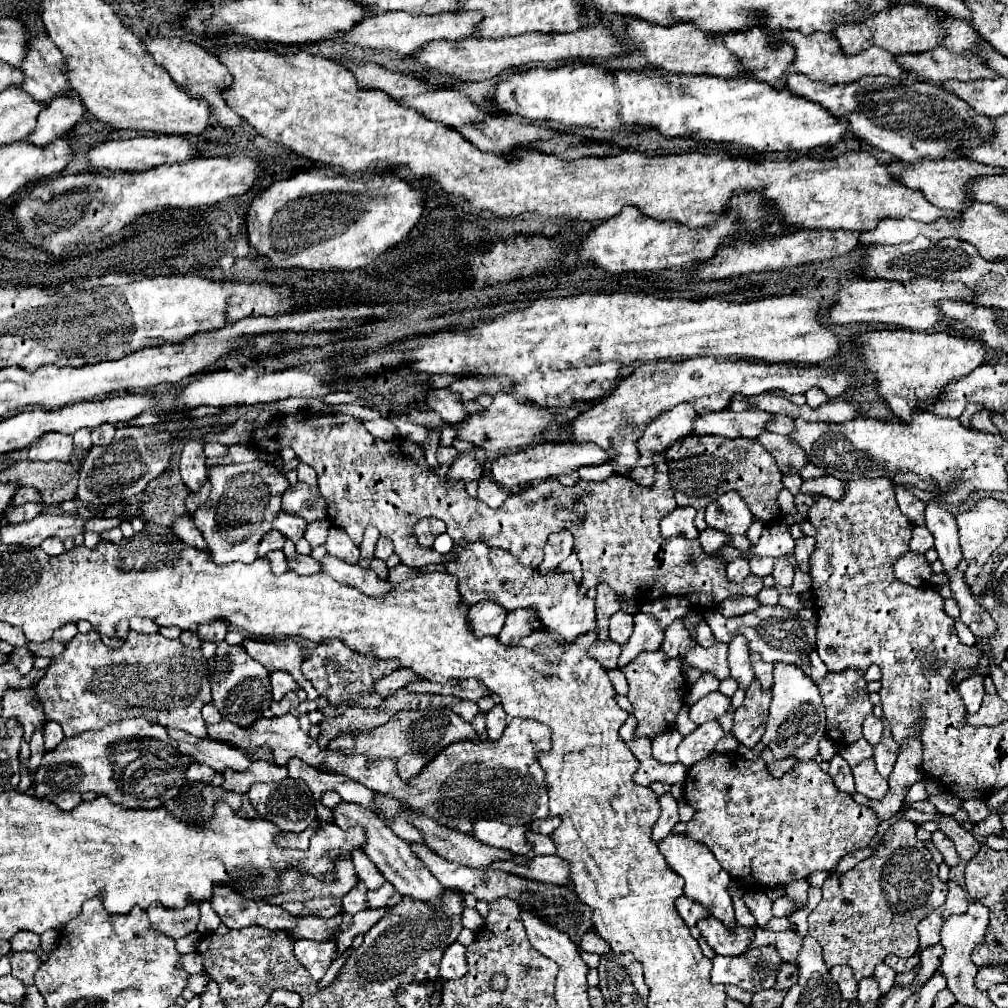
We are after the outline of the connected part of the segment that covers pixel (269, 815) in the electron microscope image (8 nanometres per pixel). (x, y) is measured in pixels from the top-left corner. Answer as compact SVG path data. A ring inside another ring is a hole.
M288 777L288 779L278 781L278 783L254 783L248 791L248 801L258 811L258 815L262 819L282 827L284 831L300 833L300 831L308 829L316 819L314 797L312 797L310 789L306 787L306 783L300 781L300 779Z

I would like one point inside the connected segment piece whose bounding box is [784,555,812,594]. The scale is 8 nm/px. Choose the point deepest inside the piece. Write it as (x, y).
(802, 581)

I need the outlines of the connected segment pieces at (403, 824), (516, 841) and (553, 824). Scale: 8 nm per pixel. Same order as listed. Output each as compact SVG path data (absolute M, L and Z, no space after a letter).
M400 815L394 819L394 823L388 823L386 819L384 819L384 823L386 823L388 827L392 827L392 831L394 831L400 839L404 839L404 841L408 841L408 843L418 843L418 841L422 841L422 837L412 829L412 823L406 821L406 819L400 817Z
M474 821L474 837L478 837L486 845L508 849L514 855L532 855L524 825L512 827L500 821Z
M548 817L548 819L542 819L542 821L534 821L532 823L532 831L544 833L544 835L552 835L558 825L560 825L558 817Z

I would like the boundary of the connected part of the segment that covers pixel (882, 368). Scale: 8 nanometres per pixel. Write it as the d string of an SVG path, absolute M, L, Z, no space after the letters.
M882 329L860 335L856 347L876 379L878 393L904 423L910 421L912 413L924 411L928 405L932 405L932 401L938 401L938 397L942 397L942 387L966 377L986 361L986 351L980 339L952 335L948 331L920 333Z

